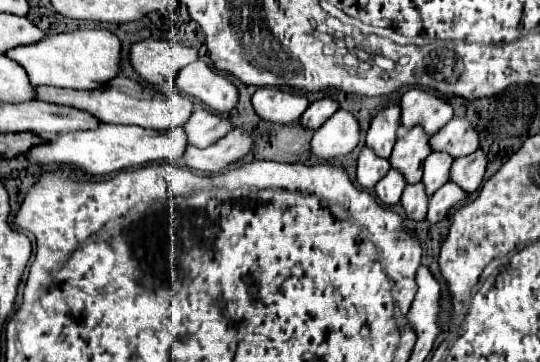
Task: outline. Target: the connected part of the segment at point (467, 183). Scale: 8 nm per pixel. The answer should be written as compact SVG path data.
M482 149L466 155L466 157L458 157L452 165L450 171L450 181L458 183L460 187L464 187L464 191L474 193L486 173L486 165L488 165L488 157Z

